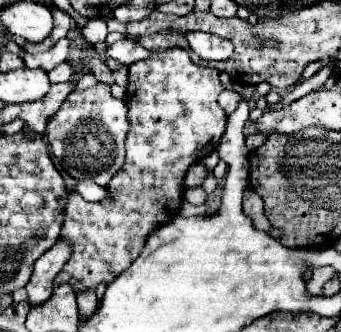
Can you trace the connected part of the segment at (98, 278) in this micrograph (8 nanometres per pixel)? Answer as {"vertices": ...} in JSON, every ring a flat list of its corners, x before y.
{"vertices":[[177,46,163,52,151,52,151,58,143,62,133,62,129,66,129,132,125,140,125,166,119,170,119,174,115,174,115,178,111,178,107,186,107,198,99,202,85,202,77,192,69,192,59,242,65,240,67,244,71,244,71,258,55,278,55,286,71,284,77,294,93,290,99,284,107,286,141,254,149,234,179,216,179,208,185,194,185,172,191,164,209,156,219,146,219,140,225,132,227,114,217,104,217,96,221,90,223,86,219,82,219,70,195,64,189,58,187,50]]}

